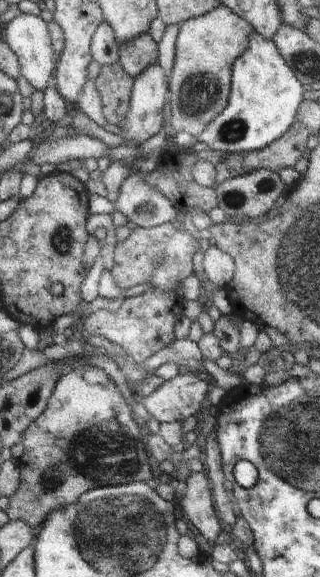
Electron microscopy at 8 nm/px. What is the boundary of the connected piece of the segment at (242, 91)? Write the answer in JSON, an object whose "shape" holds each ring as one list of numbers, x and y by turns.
{"shape":[[254,29,250,45,231,71,230,101,197,140,206,143,208,149,222,153,262,150,290,129,303,103,302,93,302,81,291,70,274,40,266,39]]}

